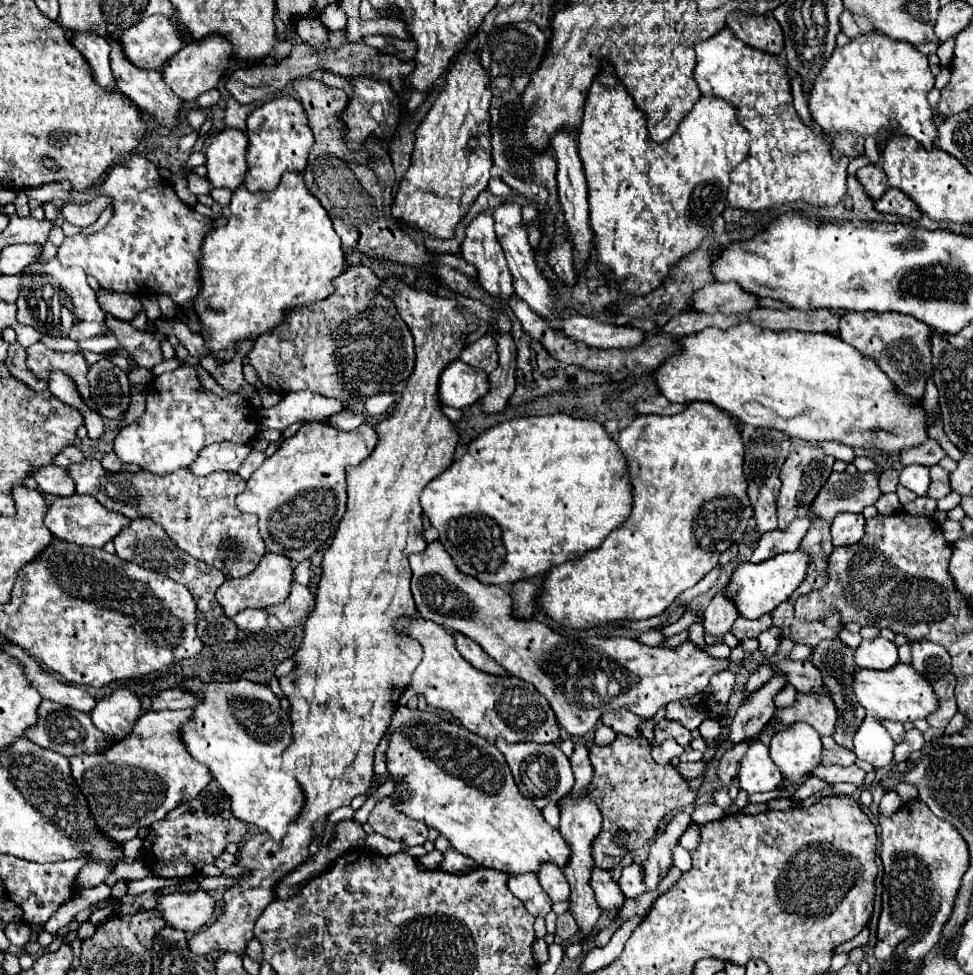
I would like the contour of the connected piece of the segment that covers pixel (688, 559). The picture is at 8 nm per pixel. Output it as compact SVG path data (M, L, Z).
M693 401L679 415L639 415L625 427L617 443L629 461L629 475L635 487L631 515L597 549L553 567L545 577L545 587L539 591L539 607L561 625L587 629L617 619L639 621L661 615L685 589L697 585L733 543L733 531L735 539L737 535L745 535L753 519L743 473L745 443L737 425L739 419L735 415L731 417L731 413L711 403Z

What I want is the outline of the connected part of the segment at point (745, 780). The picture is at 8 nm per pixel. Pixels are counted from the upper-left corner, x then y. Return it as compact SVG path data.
M759 739L751 741L745 757L741 759L737 779L739 779L739 787L747 793L773 791L783 781L775 763L771 763L769 749Z

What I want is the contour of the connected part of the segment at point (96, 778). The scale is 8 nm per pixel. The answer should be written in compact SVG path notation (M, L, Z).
M191 709L147 711L137 719L133 733L113 743L103 755L69 759L73 777L91 803L95 823L117 843L137 837L139 829L151 827L181 803L193 801L211 783L211 771L193 759L181 741L183 721L189 721L191 715Z

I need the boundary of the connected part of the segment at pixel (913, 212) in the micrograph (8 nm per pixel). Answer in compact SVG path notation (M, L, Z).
M895 187L887 189L885 195L879 201L875 201L875 209L881 211L881 213L895 213L895 215L901 215L901 217L909 217L909 219L915 219L915 221L921 217L921 211L915 205L915 201Z

